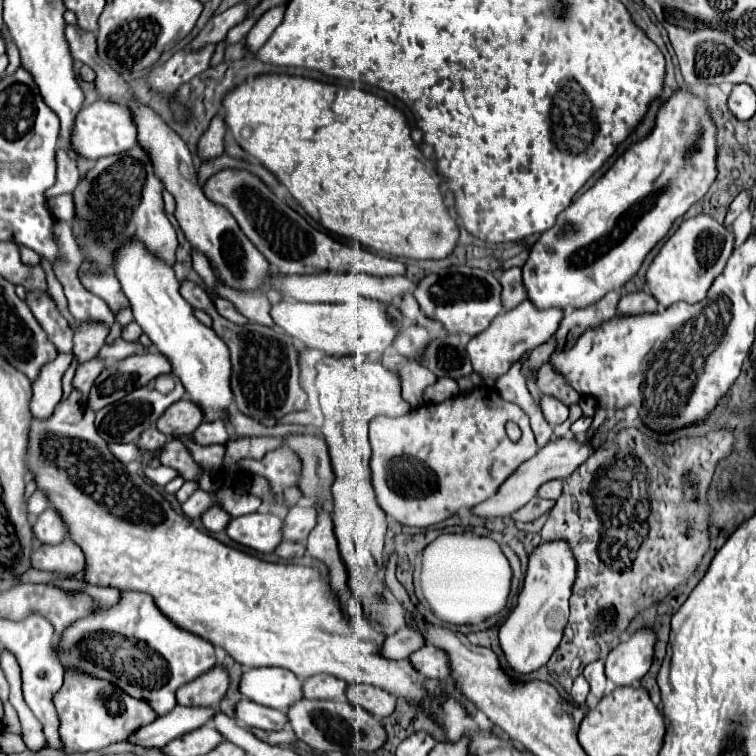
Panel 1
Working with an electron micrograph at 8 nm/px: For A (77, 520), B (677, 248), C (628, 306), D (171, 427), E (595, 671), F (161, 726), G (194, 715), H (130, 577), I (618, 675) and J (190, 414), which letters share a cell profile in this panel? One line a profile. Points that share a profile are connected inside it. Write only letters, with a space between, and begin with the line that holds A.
A H
B
C
D J
E
F G
I

